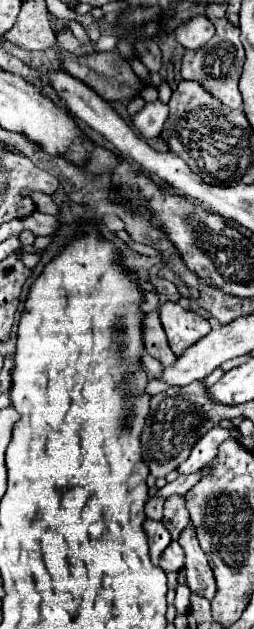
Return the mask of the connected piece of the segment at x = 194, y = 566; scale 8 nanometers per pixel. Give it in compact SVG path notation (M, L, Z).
M191 521L183 529L183 533L179 537L179 543L183 545L183 549L187 553L185 577L187 577L189 589L195 595L201 595L201 597L211 601L215 597L215 577L213 577L213 571L207 563L207 555L199 547L197 533L193 533L193 523Z

